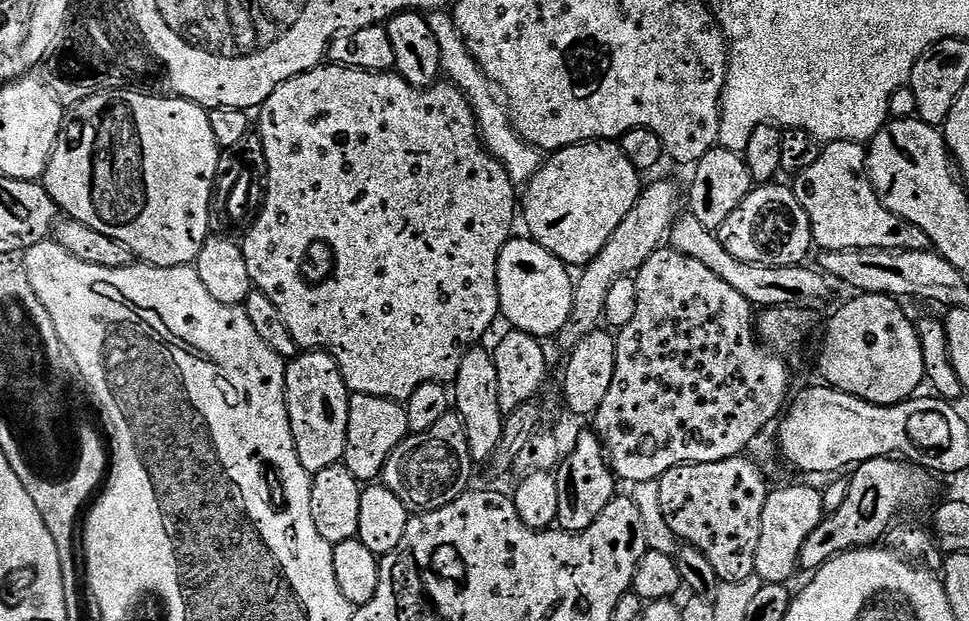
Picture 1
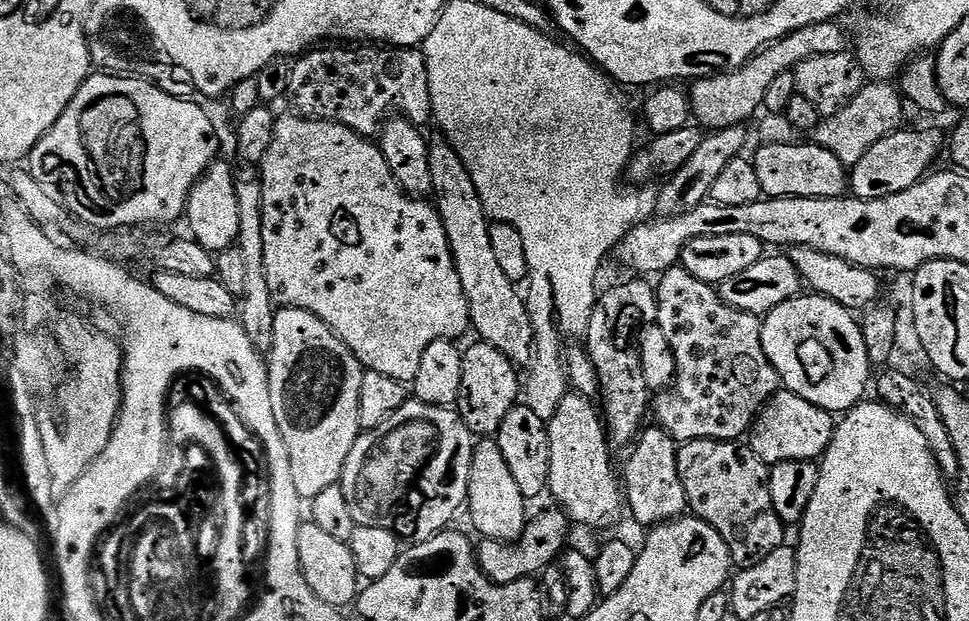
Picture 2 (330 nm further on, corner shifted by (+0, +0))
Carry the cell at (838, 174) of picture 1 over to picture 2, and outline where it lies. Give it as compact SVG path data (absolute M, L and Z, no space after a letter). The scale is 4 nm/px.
M797 142L786 146L760 144L757 149L754 163L765 197L834 198L843 197L849 191L849 169L830 150L818 146L815 142Z

